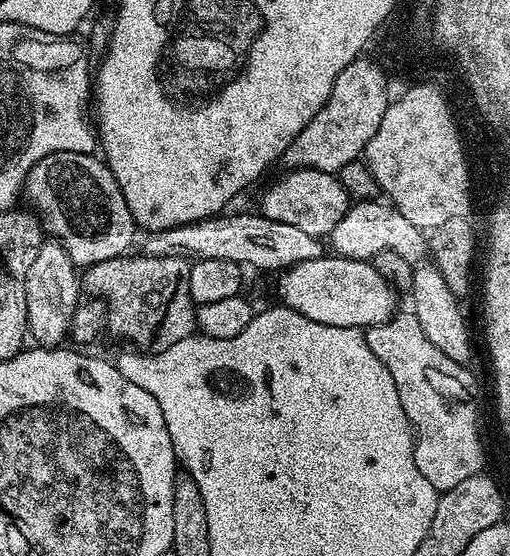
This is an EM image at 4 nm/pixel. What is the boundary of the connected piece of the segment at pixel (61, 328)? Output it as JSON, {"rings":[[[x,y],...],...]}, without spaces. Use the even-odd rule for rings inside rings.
{"rings":[[[45,240],[37,252],[37,260],[25,272],[25,308],[30,337],[35,337],[40,347],[59,348],[68,341],[75,309],[81,303],[81,282],[77,268],[62,244]]]}

